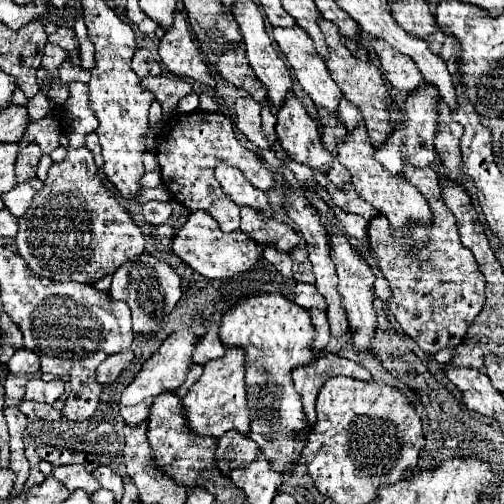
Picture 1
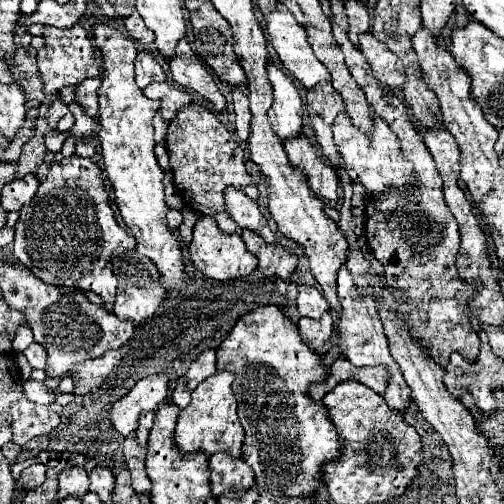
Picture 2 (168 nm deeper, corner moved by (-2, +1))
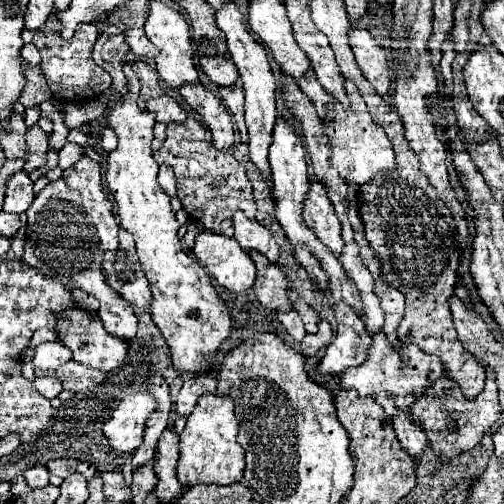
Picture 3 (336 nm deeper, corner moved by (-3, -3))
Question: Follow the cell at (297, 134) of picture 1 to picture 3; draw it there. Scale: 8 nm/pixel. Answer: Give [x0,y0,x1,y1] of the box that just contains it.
[303,180,343,256]

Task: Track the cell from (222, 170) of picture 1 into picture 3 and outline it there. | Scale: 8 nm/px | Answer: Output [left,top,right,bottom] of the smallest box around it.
[233,210,279,262]

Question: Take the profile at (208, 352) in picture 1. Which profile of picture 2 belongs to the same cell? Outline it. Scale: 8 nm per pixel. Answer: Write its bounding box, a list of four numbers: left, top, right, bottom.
[184,350,216,390]

